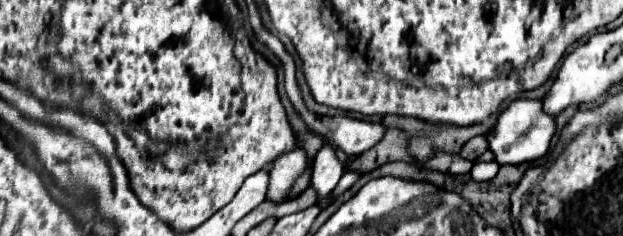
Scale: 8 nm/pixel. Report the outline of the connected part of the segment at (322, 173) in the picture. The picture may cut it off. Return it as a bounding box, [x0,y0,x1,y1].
[311,144,343,204]

